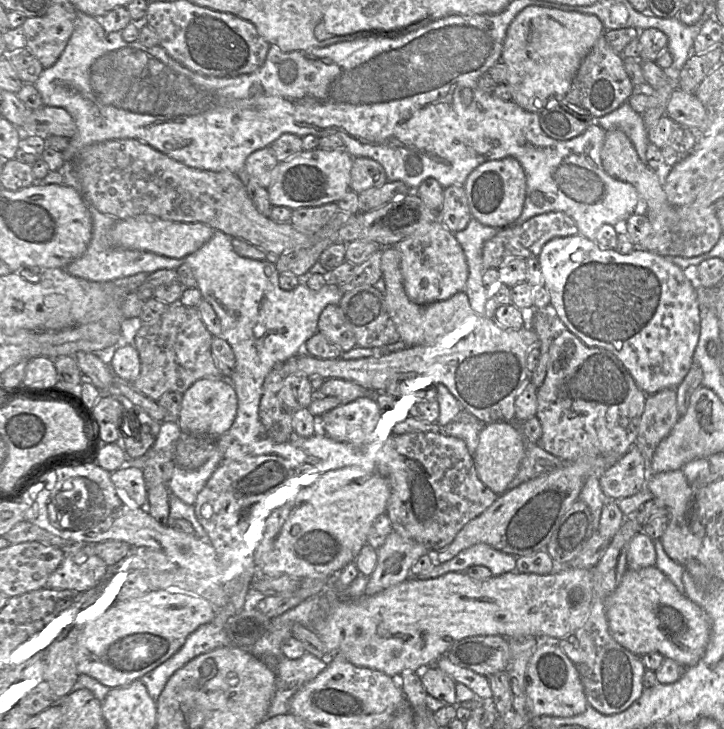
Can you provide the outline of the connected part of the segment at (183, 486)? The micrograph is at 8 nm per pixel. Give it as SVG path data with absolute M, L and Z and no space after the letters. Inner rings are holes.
M216 445L215 453L198 469L189 471L176 465L168 483L171 495L178 497L188 505L194 506L199 493L221 462L222 452Z

